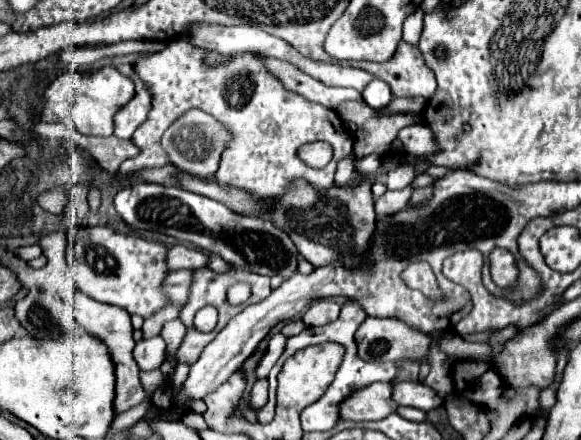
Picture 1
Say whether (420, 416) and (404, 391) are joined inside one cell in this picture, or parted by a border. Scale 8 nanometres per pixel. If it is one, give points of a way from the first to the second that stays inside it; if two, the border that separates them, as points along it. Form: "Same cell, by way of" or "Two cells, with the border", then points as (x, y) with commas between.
Two cells, with the border (398, 406), (410, 406), (427, 412)

